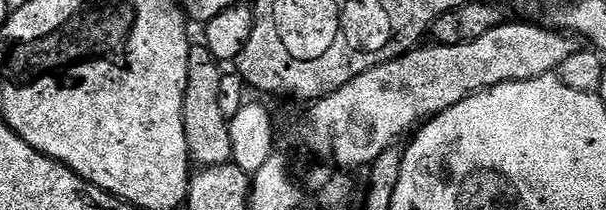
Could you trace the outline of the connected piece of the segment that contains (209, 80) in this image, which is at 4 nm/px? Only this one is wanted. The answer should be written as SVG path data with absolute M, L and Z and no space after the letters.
M194 44L189 50L183 127L192 164L197 167L210 169L216 165L228 165L233 159L229 119L219 107L219 83L222 76L222 66L211 55L211 51L206 49L204 44Z

